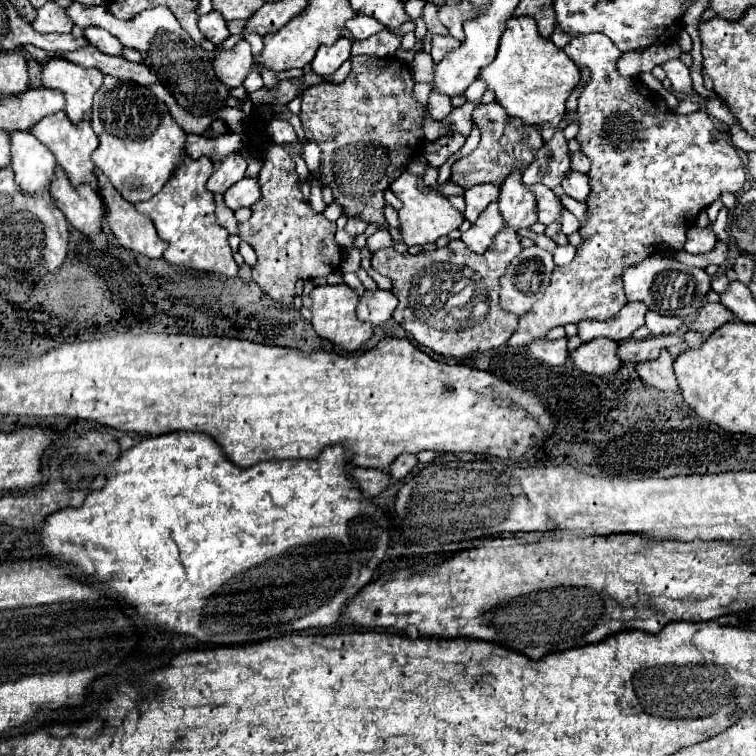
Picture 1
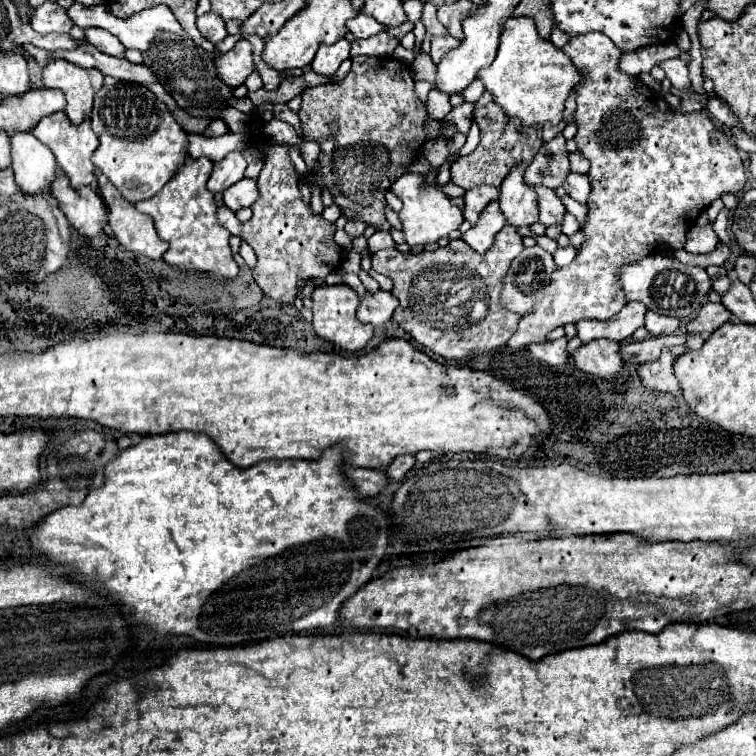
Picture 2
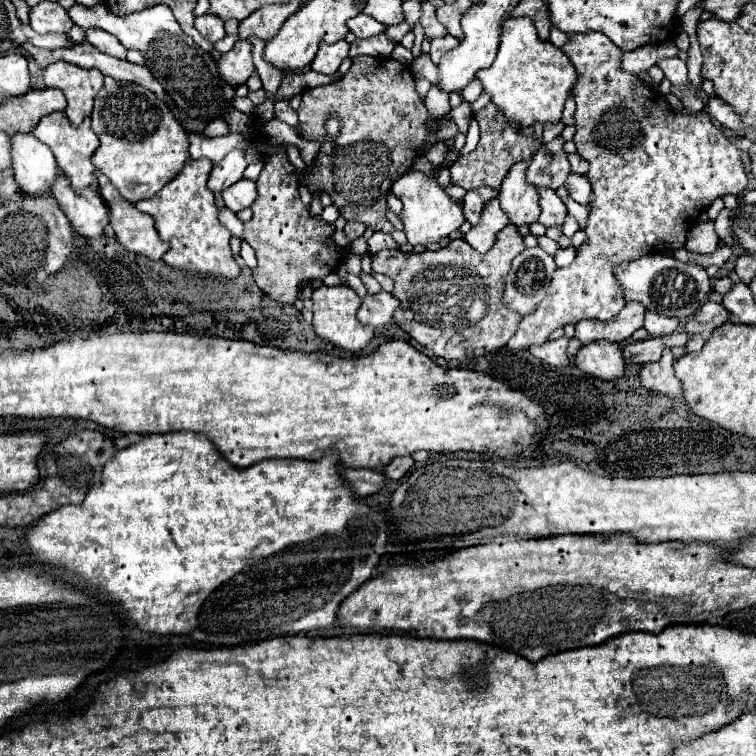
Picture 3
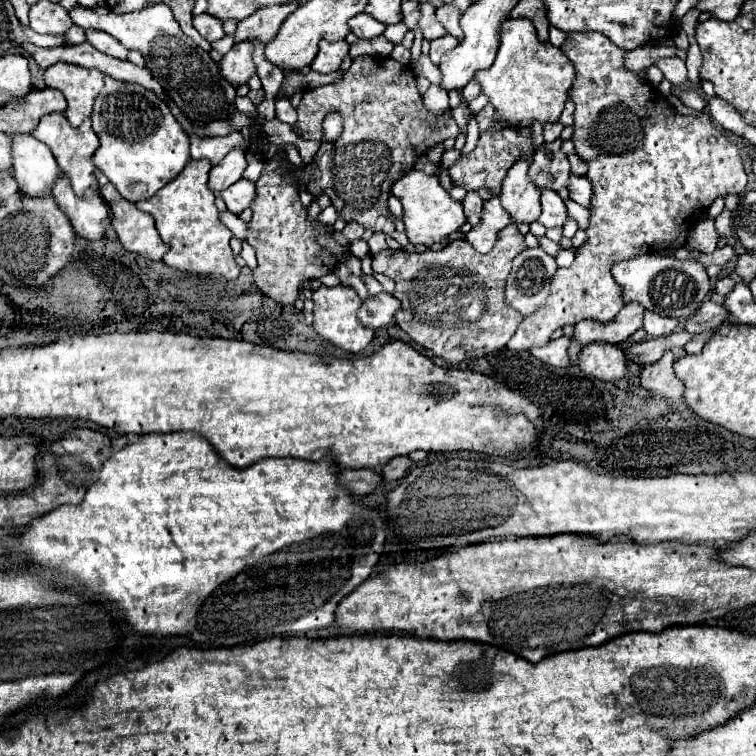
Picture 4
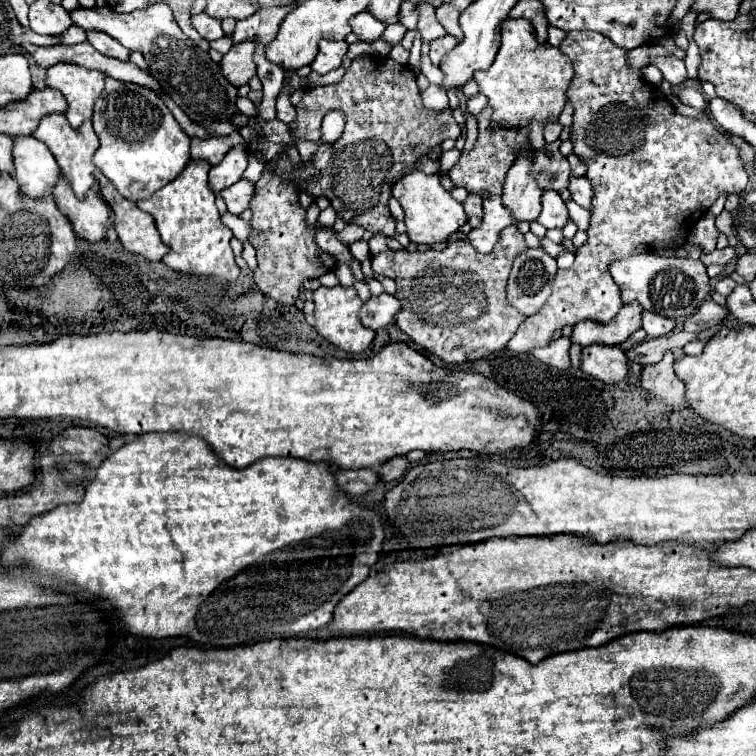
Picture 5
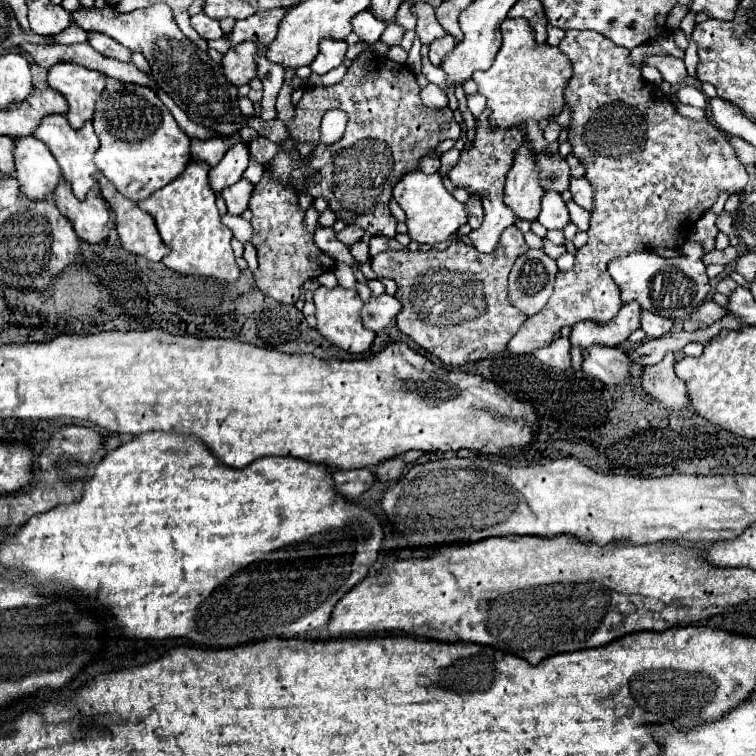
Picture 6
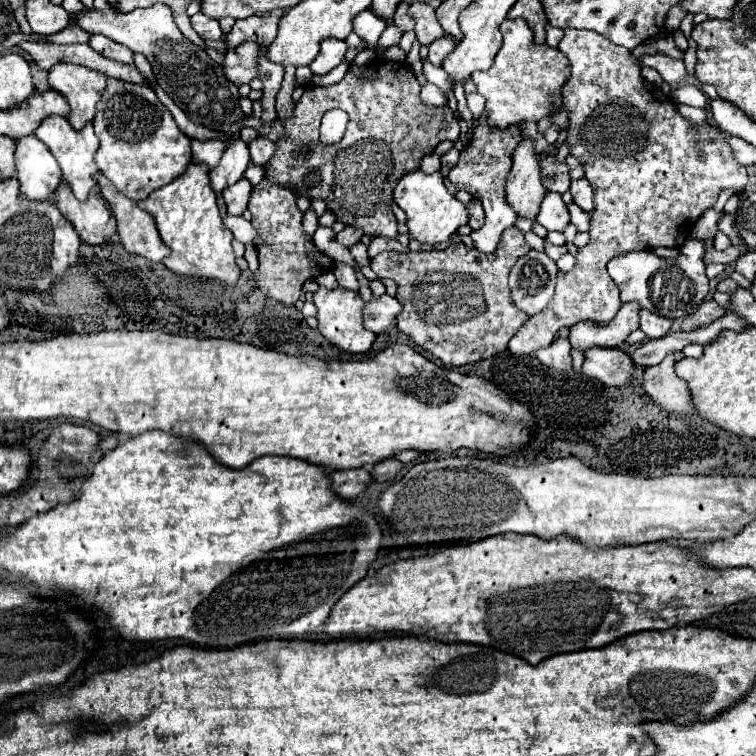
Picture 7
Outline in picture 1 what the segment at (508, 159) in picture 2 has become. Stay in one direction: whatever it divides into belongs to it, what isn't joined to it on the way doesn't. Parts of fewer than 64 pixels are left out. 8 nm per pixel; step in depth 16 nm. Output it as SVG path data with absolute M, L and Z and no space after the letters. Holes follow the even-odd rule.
M496 102L478 106L474 110L472 118L474 118L474 124L482 132L482 140L480 140L478 148L472 154L460 158L452 166L452 182L462 186L462 188L476 186L476 184L486 184L486 182L492 182L492 184L500 186L514 170L526 168L534 160L536 150L542 146L542 138L540 138L540 134L536 132L534 126L526 126L522 122L512 120L504 112L504 108Z

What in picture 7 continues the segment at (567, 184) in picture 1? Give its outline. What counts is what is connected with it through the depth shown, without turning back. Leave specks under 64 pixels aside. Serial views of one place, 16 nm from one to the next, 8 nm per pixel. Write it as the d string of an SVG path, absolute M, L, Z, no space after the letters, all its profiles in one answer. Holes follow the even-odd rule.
M586 178L572 180L570 192L572 192L572 196L574 196L574 202L576 202L582 210L590 212L590 210L594 208L594 192L592 192L592 186L588 184Z

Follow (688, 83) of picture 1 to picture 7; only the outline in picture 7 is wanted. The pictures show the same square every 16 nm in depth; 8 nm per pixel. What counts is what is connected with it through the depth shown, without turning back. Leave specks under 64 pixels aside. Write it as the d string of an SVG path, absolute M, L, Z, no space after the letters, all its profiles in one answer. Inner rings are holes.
M656 54L656 56L644 56L642 64L656 68L668 84L678 84L686 76L684 62L676 60L676 58L670 58L670 56L660 56L660 54Z

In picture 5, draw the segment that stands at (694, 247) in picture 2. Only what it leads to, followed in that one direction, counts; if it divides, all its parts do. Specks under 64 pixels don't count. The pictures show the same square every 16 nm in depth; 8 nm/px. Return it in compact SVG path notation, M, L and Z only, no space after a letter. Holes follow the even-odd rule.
M706 214L704 218L700 218L696 222L696 226L690 230L688 234L688 242L696 244L702 248L702 252L714 252L716 250L716 238L718 238L718 230L714 226L714 216Z

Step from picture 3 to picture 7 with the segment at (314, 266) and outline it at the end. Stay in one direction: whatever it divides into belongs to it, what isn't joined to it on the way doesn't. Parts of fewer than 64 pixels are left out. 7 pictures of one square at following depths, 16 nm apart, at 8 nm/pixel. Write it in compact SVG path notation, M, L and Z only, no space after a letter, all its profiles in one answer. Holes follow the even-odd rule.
M264 176L262 182L254 188L248 202L248 210L252 212L252 226L256 228L254 246L259 262L258 270L254 272L254 280L264 296L274 298L282 304L294 304L300 298L302 284L306 280L316 278L332 268L332 258L316 250L310 234L304 234L304 212L296 206L296 200L298 196L294 190L270 182Z

